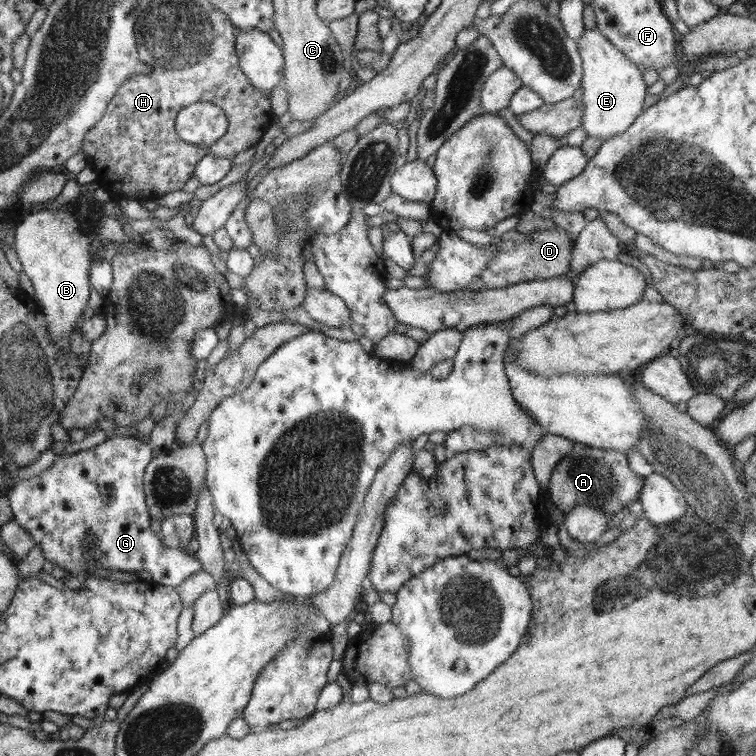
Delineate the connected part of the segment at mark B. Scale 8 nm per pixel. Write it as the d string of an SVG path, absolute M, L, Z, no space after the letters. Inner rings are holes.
M50 210L27 213L21 216L21 220L15 227L15 251L23 266L24 272L30 278L38 306L42 306L42 312L49 326L49 333L58 348L66 348L70 342L68 336L73 335L75 326L81 323L82 312L88 306L90 294L89 268L90 244L88 238L80 233L78 219L73 210L53 212Z

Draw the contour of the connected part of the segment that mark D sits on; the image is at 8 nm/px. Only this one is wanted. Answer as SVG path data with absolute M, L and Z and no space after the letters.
M560 227L534 231L528 241L516 245L516 250L504 252L500 249L484 270L467 286L472 291L504 288L522 281L548 280L569 273L572 248L569 234Z

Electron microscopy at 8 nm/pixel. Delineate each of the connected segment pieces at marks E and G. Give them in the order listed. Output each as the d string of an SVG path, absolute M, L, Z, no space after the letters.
M585 28L577 40L583 64L581 87L584 107L582 127L604 142L611 136L623 134L642 112L648 87L641 71L619 48L616 48L597 28Z
M114 436L102 440L99 446L91 449L81 450L71 455L60 455L58 459L52 463L52 466L46 468L40 474L28 479L20 479L15 485L10 485L8 491L8 501L10 501L10 509L12 509L13 520L18 524L24 525L27 532L31 534L35 545L47 551L47 557L52 559L54 564L60 566L71 574L81 575L85 572L86 567L94 567L102 572L107 570L122 570L124 572L138 573L139 570L150 572L153 580L164 587L174 587L182 584L189 576L203 569L202 563L195 557L191 556L187 551L181 548L170 548L164 546L160 537L151 529L151 516L148 514L145 502L145 493L143 489L143 476L148 463L153 459L152 447L149 446L146 439L139 437Z

